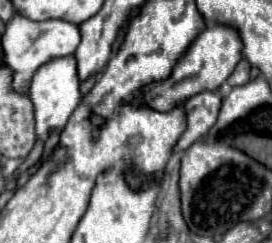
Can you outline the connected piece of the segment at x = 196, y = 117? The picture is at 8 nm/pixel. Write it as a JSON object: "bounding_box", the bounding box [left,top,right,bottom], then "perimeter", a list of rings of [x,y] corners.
{"bounding_box":[174,92,220,152],"perimeter":[[[200,92],[184,104],[186,110],[186,130],[174,144],[174,152],[184,152],[190,144],[200,140],[216,122],[220,108],[218,92]]]}

